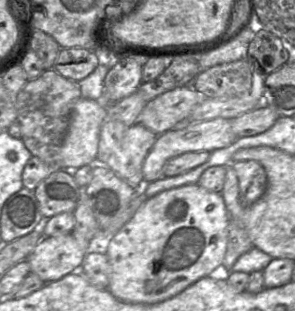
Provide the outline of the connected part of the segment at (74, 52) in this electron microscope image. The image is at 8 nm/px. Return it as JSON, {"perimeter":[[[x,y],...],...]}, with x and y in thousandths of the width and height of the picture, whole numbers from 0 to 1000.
{"perimeter":[[[271,151],[207,154],[180,222],[220,251],[275,260],[336,209],[332,177]]]}

